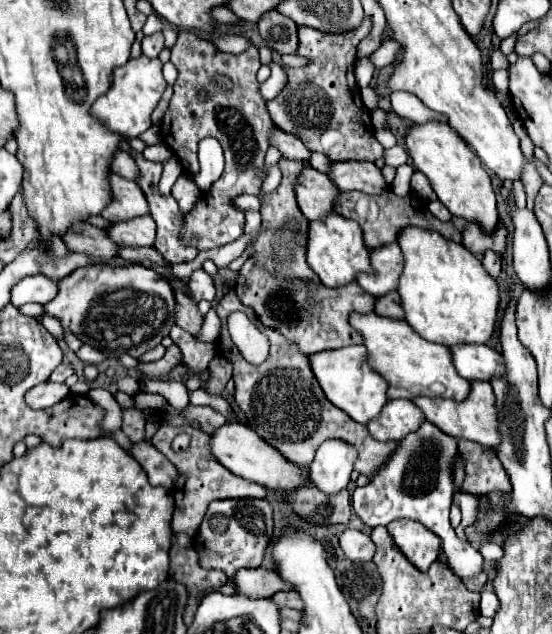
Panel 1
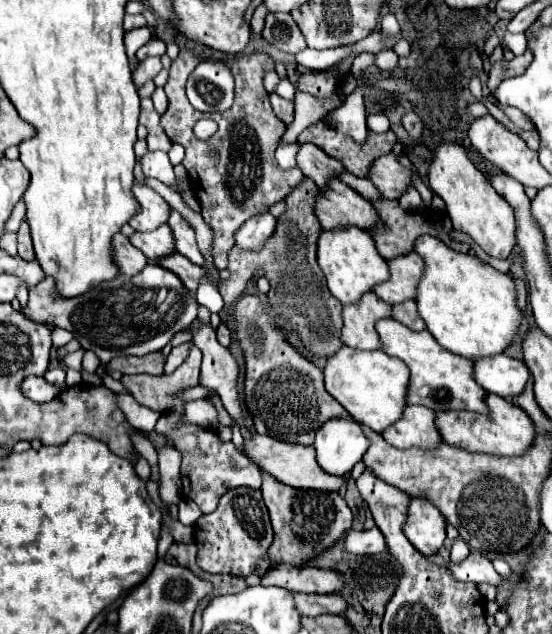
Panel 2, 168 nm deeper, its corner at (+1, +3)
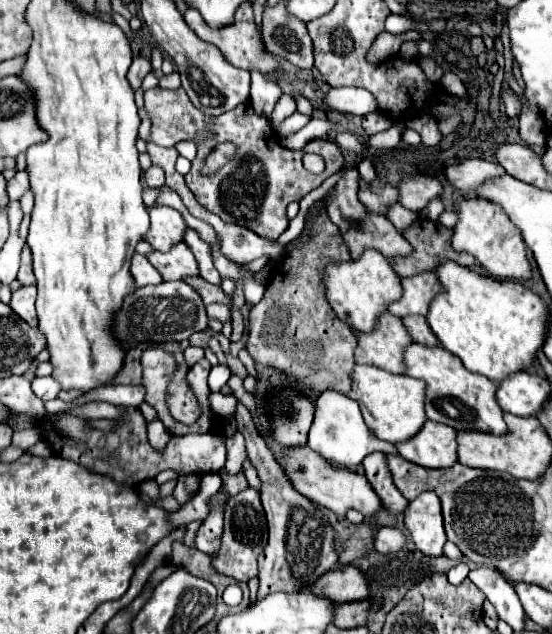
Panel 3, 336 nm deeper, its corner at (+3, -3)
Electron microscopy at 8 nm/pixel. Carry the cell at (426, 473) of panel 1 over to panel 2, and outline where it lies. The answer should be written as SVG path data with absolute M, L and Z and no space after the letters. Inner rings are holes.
M470 553L464 561L454 563L448 561L448 571L456 577L456 581L472 581L472 583L490 583L490 585L498 585L502 581L502 577L496 573L496 569L492 567L492 563L482 557L482 553Z

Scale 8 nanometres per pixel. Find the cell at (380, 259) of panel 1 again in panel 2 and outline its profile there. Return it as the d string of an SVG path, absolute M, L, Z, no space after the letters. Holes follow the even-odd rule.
M410 251L388 261L388 267L390 267L390 279L380 285L374 285L372 291L390 305L414 299L418 285L416 281L420 279L424 269L422 257L416 251Z

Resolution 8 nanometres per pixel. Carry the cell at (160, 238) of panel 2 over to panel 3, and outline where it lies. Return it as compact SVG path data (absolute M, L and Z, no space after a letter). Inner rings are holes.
M178 243L168 253L154 251L148 255L148 261L158 269L164 281L178 281L200 275L194 253L190 251L190 247L186 247L186 243Z

